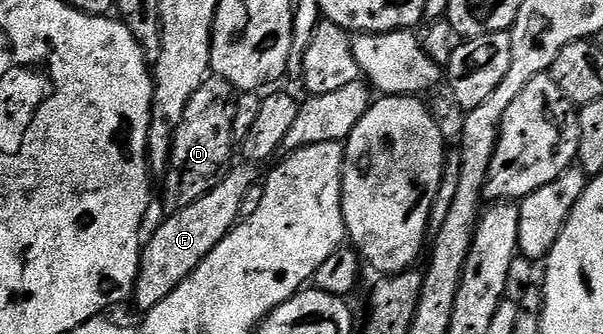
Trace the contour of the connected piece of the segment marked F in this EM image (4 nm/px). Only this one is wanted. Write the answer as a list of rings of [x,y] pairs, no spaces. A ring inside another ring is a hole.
[[[234,165],[229,175],[221,181],[203,200],[195,200],[191,208],[174,210],[168,215],[169,219],[154,232],[148,235],[141,252],[141,270],[137,273],[137,285],[133,288],[132,301],[137,302],[138,311],[144,312],[155,308],[159,300],[171,296],[171,292],[195,269],[201,261],[237,225],[241,218],[243,196],[247,196],[247,188],[258,181],[252,165]]]

